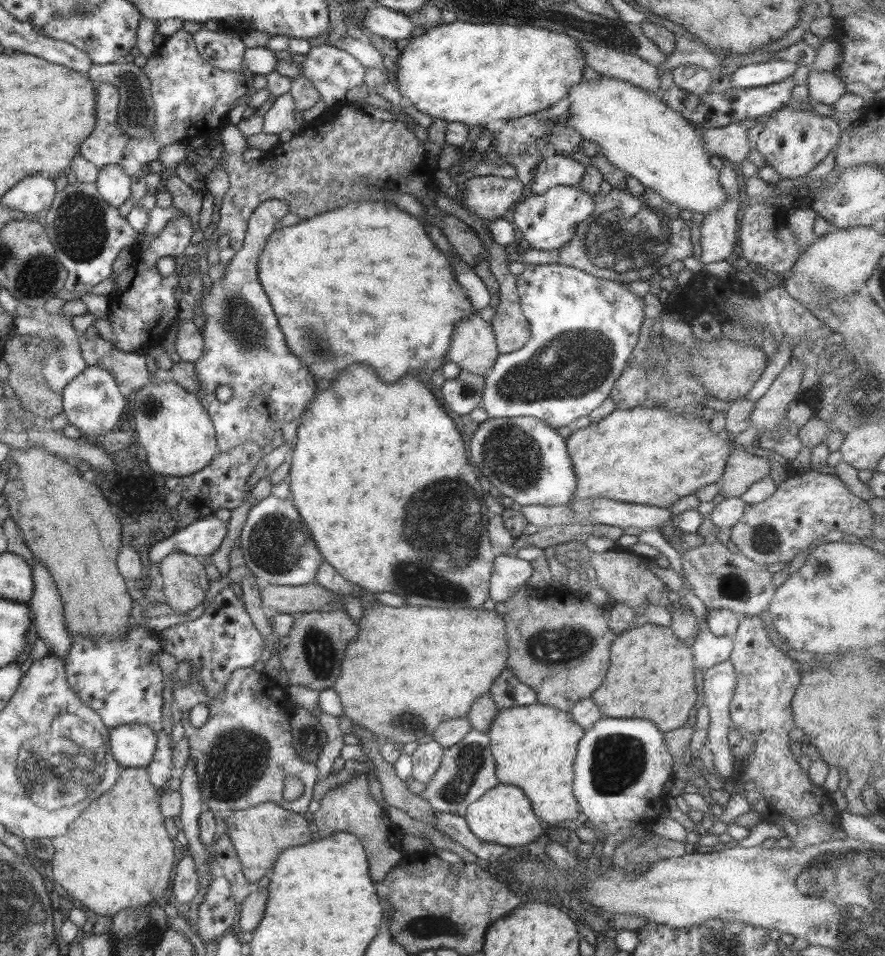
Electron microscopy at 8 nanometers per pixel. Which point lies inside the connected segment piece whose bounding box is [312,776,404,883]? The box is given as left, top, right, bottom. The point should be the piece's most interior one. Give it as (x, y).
(350, 808)

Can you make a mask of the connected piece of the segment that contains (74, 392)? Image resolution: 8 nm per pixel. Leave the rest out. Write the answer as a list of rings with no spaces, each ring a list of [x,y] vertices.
[[[86,366],[75,379],[71,379],[63,387],[61,400],[63,414],[69,421],[68,428],[74,434],[91,439],[98,436],[105,437],[111,431],[115,431],[126,403],[124,396],[119,393],[117,381],[107,370],[99,366]]]

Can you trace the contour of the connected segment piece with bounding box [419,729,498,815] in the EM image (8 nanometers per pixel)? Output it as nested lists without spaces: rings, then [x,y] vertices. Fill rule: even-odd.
[[[471,729],[457,744],[443,750],[441,763],[425,791],[419,796],[427,800],[431,809],[439,813],[463,815],[471,802],[478,800],[487,790],[498,784],[494,760],[489,750],[486,733]]]

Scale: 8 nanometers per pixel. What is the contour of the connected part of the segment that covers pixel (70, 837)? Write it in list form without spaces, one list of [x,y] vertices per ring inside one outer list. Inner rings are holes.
[[[121,768],[121,772],[117,781],[109,788],[108,792],[105,792],[102,796],[99,796],[97,800],[89,802],[88,806],[75,818],[73,824],[69,824],[69,830],[65,832],[61,837],[54,837],[50,840],[50,844],[53,847],[53,856],[51,860],[51,870],[53,870],[53,878],[71,894],[74,900],[79,901],[82,906],[88,909],[94,914],[101,916],[112,917],[121,910],[137,909],[138,907],[148,908],[149,905],[160,900],[163,896],[163,892],[169,888],[169,876],[171,876],[171,870],[173,870],[173,862],[175,862],[175,854],[173,854],[173,844],[165,828],[163,826],[164,816],[159,811],[159,802],[157,790],[149,783],[149,778],[146,772],[146,768]]]

